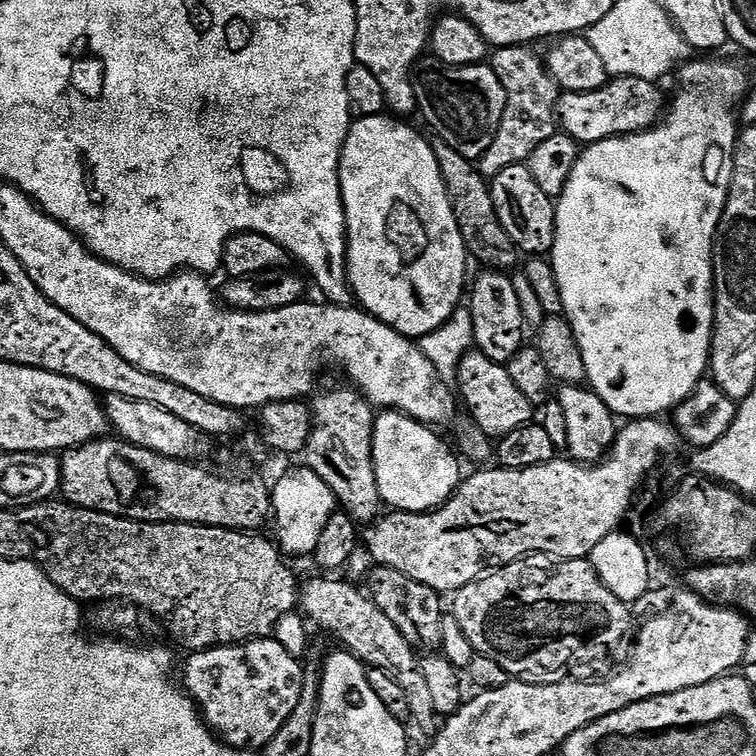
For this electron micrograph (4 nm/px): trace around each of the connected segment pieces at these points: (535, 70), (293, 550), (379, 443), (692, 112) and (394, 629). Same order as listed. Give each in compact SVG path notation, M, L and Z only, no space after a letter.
M517 46L515 48L496 48L491 53L490 63L494 74L498 74L498 82L502 82L502 90L506 90L506 106L502 110L502 122L498 122L498 134L494 134L494 142L490 142L490 150L482 154L478 161L478 169L485 178L497 176L506 166L511 164L523 164L527 161L530 154L546 138L557 135L558 125L556 122L556 97L558 89L551 76L548 75L548 69L545 61L533 49L528 46Z
M307 466L301 468L292 468L289 472L284 472L273 483L270 488L272 494L272 516L274 524L276 520L275 543L278 545L281 553L292 556L304 556L315 553L318 542L322 538L322 530L330 522L330 518L338 511L336 496L314 474L314 470Z
M384 410L376 417L372 457L381 501L398 512L431 512L441 508L462 483L456 456L440 441L439 431L401 412Z
M716 58L689 59L679 69L680 93L671 97L662 122L655 128L638 132L635 136L615 136L612 140L603 140L587 145L574 162L570 176L562 194L555 201L556 237L550 253L552 269L558 278L558 290L562 294L562 313L574 330L574 338L582 350L582 362L586 366L586 380L592 391L606 402L606 406L617 418L660 418L671 413L705 379L709 371L708 356L712 353L712 327L716 313L716 291L712 273L712 242L728 201L728 191L732 185L732 167L736 157L736 107L744 100L748 92L748 76L736 64Z
M340 578L320 579L324 580L303 581L298 601L303 615L313 625L316 623L318 627L325 628L330 635L337 636L344 643L341 645L351 652L353 656L363 660L367 667L386 670L386 674L390 674L390 678L394 678L394 682L398 682L398 686L402 686L402 694L406 694L408 710L413 717L416 715L420 720L433 719L434 713L430 702L430 689L426 686L426 681L423 680L420 673L420 660L418 659L417 649L412 648L410 642L406 642L406 638L402 638L402 634L398 634L398 626L394 626L394 622L390 622L390 618L386 618L386 614L382 614L382 610L378 610L378 606L374 601L365 595L361 589L360 593L354 585L347 584L344 580L336 580Z

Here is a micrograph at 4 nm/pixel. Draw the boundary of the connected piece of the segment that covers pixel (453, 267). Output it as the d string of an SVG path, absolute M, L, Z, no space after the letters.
M388 114L371 116L361 120L353 119L348 130L348 137L344 139L344 149L340 155L340 197L344 203L344 227L348 242L348 286L352 289L355 303L363 311L369 312L371 316L375 316L386 326L393 328L395 332L401 332L403 336L409 338L419 338L438 330L455 314L456 309L461 307L462 297L466 292L464 267L470 264L470 257L464 248L462 235L459 233L458 224L455 222L447 188L443 184L438 159L435 157L431 143L427 139L424 141L408 125L408 122L400 118L393 118Z

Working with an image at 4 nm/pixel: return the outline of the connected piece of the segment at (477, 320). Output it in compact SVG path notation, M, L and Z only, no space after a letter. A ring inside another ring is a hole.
M489 270L480 273L481 276L473 284L471 281L470 295L466 300L466 307L470 310L474 324L472 339L478 351L486 354L486 358L507 365L508 360L514 358L514 354L526 339L522 310L518 306L518 294L514 294L511 275L503 271ZM471 292L472 297L470 297Z

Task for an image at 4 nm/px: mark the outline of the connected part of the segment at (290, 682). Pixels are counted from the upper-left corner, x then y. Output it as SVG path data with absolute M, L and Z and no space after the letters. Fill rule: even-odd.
M275 638L249 640L246 644L227 644L225 648L207 648L205 652L194 652L187 658L182 687L196 703L208 729L231 748L264 749L270 738L282 730L282 722L294 714L294 706L300 704L305 665L300 665L301 661L297 657L282 650Z

